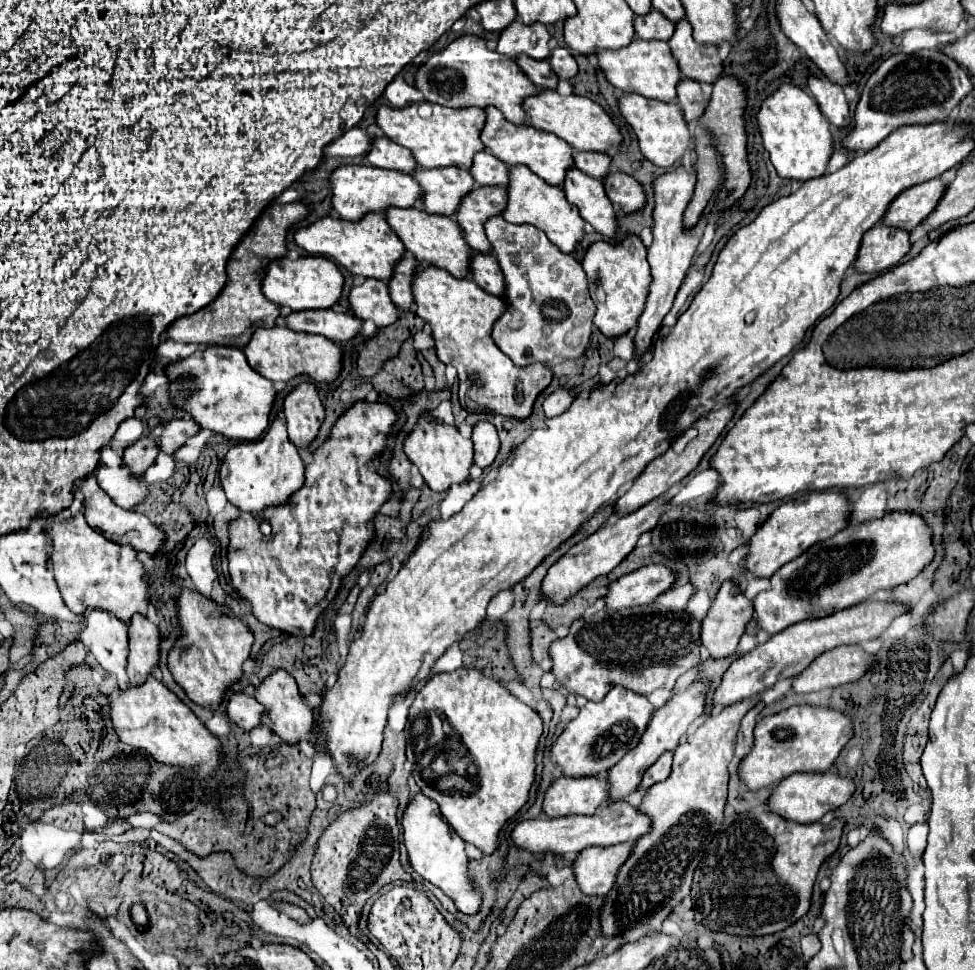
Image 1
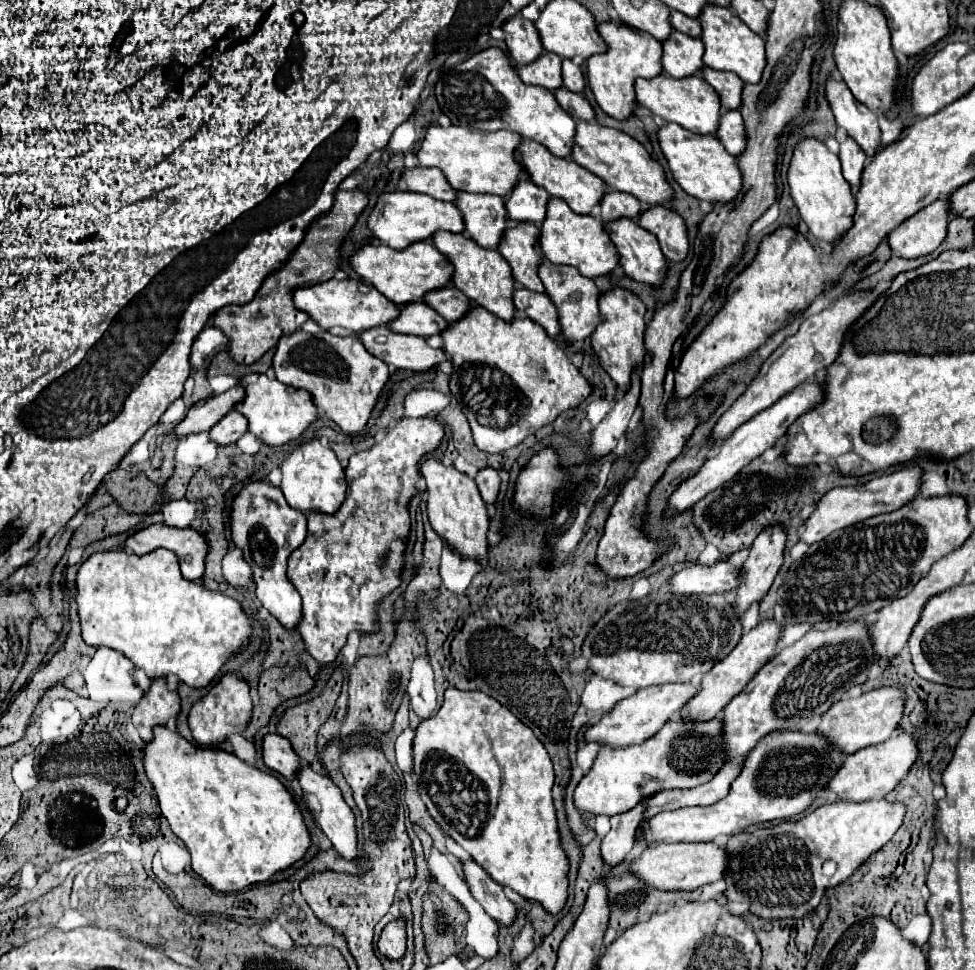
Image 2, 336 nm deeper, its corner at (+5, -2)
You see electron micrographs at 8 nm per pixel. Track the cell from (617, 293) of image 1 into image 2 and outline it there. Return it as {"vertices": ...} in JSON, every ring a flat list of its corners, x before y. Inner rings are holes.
{"vertices":[[616,287,616,289,610,289,610,291,602,293,600,299,598,299,598,307,600,307,602,321,590,337,592,349,598,355,600,365,604,367,604,371,616,381,616,385,620,389,624,389,630,383,630,373,636,367,642,367,642,359,646,355,646,351,644,351,646,307,636,293,632,293,628,289,622,289,622,287]]}

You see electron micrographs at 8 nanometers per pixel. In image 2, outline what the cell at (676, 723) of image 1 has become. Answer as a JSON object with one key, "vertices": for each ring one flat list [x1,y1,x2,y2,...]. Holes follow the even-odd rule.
{"vertices":[[760,621,752,631,742,635,738,645,730,651,730,655,726,659,722,659,720,663,716,663,716,667,710,669,702,677,700,691,682,707,680,717,684,721,694,721,694,723,702,723,702,721,710,721,710,719,718,717,722,707,726,707,726,703,734,695,738,695,746,687,746,683,758,673,758,669,772,657,774,647,780,639,780,629,782,629,782,625,776,621]]}

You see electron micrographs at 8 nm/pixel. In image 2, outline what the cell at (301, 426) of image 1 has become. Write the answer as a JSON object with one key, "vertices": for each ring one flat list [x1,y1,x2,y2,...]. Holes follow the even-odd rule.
{"vertices":[[310,439,298,445,296,449,290,451,290,455,282,461,282,483,280,489,288,501,290,507,310,513,310,511,322,511,322,513,334,513,344,497,346,497,346,479,344,479,344,469,340,461,336,459,336,453,322,445,320,439]]}

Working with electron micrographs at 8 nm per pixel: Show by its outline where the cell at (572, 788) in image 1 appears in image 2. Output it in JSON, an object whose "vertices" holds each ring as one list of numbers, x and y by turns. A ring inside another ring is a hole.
{"vertices":[[670,719,656,735,646,739,646,743,622,747,618,751,602,747,594,759,592,769,574,789,574,805,576,809,592,815,618,815,632,809,646,795,674,787,690,789,702,785,710,781,724,763,726,753,722,749,720,719,706,723]]}

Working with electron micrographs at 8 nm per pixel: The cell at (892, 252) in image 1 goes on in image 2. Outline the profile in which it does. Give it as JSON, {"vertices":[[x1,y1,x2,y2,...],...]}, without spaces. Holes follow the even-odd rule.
{"vertices":[[938,199,926,211,918,211,918,215,906,219,906,223,888,235,892,253,904,259,918,259,932,253,946,237,948,215,948,203]]}

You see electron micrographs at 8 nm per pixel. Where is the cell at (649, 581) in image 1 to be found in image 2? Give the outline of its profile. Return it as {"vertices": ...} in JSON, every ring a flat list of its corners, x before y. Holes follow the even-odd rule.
{"vertices":[[718,561,712,567,690,565,668,579,670,591,678,595,702,595,716,591,732,591,738,585,740,569,730,567,726,561]]}

